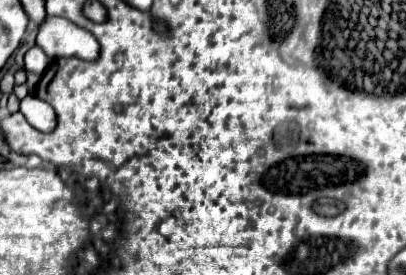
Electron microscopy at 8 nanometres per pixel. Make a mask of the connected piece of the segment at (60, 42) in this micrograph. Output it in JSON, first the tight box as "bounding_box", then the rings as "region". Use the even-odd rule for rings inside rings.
{"bounding_box":[37,17,99,61],"region":[[[47,17],[39,27],[37,45],[51,57],[79,57],[91,61],[99,53],[99,43],[85,29],[63,17]]]}

